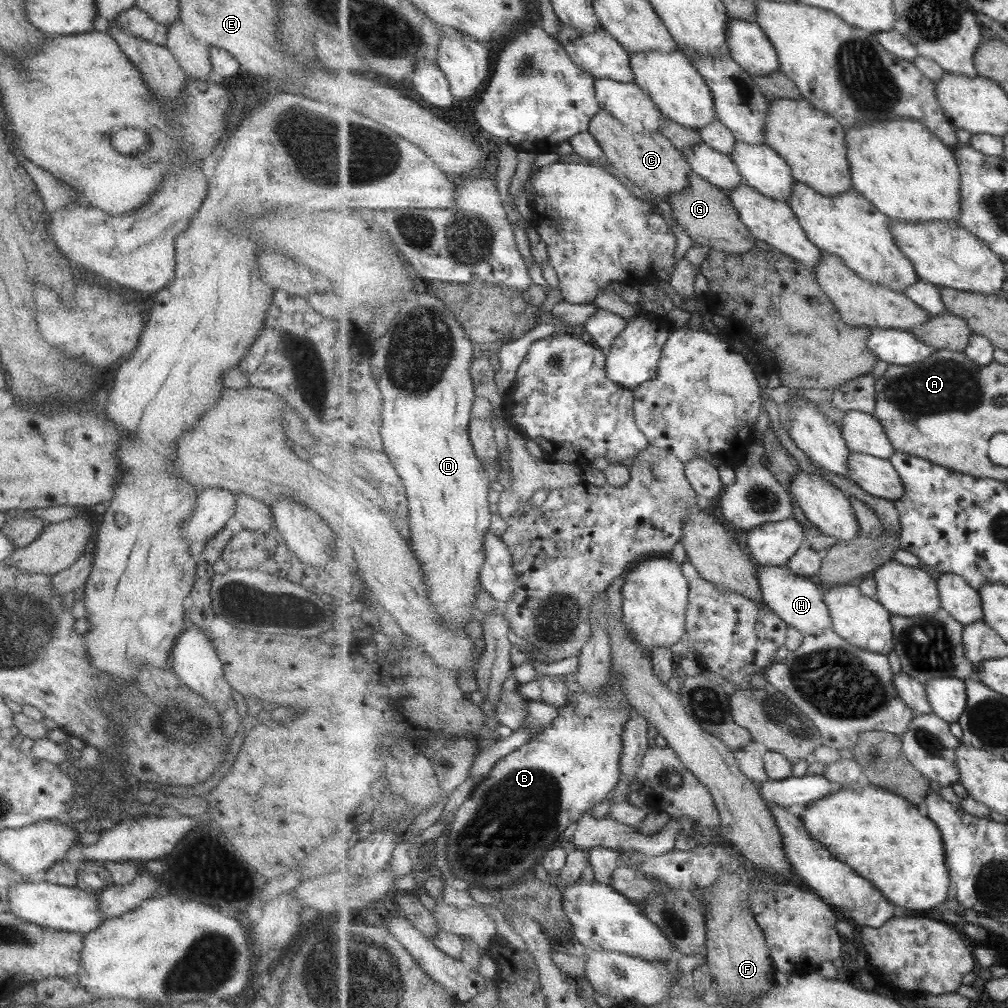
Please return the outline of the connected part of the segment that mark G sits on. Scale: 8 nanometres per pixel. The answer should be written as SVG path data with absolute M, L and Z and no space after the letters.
M695 171L690 172L690 183L682 191L670 194L667 202L672 208L672 216L684 232L698 244L725 251L727 253L746 253L755 248L757 239L741 216L729 193L705 180Z

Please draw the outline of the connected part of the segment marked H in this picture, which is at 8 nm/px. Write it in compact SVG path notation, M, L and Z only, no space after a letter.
M757 565L758 579L762 584L763 603L774 613L798 628L803 634L816 635L832 626L830 609L826 604L826 588L796 575L787 566Z

